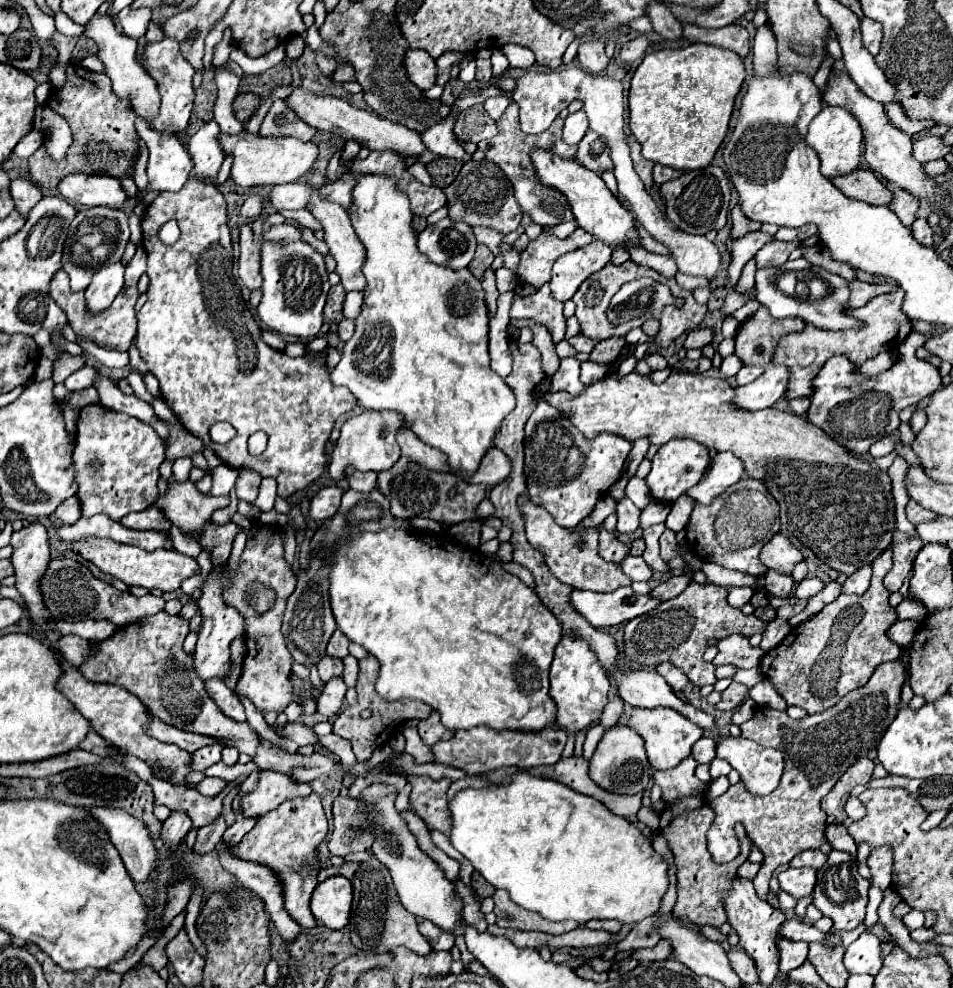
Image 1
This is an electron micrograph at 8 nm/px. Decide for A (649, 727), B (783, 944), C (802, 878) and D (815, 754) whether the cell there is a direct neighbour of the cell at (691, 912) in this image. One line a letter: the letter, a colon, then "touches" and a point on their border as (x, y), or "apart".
A: touches (673, 766)
B: apart
C: apart
D: touches (735, 834)

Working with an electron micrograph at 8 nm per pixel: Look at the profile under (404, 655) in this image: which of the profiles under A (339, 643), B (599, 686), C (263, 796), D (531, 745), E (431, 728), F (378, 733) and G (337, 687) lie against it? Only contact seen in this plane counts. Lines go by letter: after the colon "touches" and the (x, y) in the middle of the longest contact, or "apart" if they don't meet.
A: touches (344, 635)
B: touches (549, 682)
C: apart
D: touches (503, 728)
E: touches (442, 721)
F: touches (396, 699)
G: apart

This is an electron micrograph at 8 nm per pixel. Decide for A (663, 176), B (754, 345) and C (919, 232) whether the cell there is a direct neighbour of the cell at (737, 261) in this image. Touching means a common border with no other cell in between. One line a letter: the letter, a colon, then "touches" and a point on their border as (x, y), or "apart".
A: apart
B: apart
C: apart

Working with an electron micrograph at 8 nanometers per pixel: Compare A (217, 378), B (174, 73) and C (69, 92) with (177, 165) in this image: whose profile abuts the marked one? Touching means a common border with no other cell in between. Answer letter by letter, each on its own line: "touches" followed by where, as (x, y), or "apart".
A: touches (179, 190)
B: touches (159, 131)
C: touches (136, 131)

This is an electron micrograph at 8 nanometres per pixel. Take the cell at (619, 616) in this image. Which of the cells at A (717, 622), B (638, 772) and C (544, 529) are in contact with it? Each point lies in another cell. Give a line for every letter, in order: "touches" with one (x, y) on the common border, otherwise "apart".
A: touches (644, 613)
B: apart
C: touches (600, 592)

